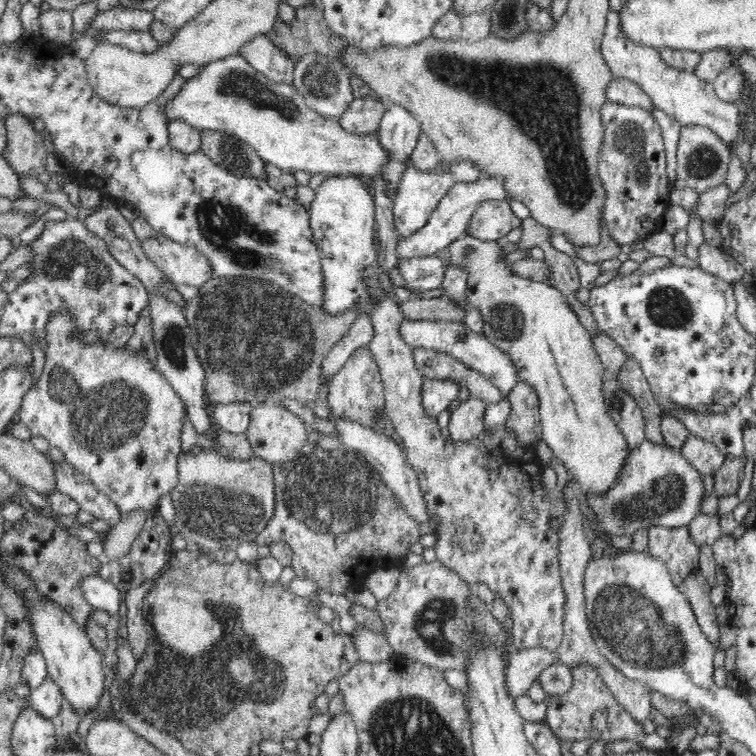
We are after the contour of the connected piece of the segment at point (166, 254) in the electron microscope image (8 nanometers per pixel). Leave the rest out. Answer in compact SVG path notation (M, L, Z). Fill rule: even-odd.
M164 235L144 242L146 256L176 285L201 287L213 277L208 258L194 247L174 242Z

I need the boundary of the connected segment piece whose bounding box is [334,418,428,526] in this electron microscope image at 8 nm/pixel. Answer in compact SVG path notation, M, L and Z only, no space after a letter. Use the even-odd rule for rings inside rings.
M350 418L340 420L334 427L338 429L338 438L348 449L360 452L365 460L378 470L386 483L386 489L392 491L400 499L411 518L419 526L428 524L428 505L425 504L424 497L421 496L420 485L417 484L416 480L416 471L407 462L407 456L400 449L398 442L382 435L382 433L376 433L376 431L366 428L358 421L354 422Z

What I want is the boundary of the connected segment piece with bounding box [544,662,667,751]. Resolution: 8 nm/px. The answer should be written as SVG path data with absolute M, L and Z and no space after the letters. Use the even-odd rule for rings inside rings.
M578 663L570 667L572 671L572 688L564 695L558 695L549 702L544 722L552 729L556 737L570 741L592 738L608 743L616 740L634 740L649 751L666 747L667 741L657 734L647 734L634 717L620 704L609 686L591 663Z

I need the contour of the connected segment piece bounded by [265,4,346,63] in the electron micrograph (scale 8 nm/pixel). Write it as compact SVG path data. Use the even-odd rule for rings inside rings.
M319 4L298 7L295 9L295 12L295 18L289 24L284 23L280 17L278 17L275 25L265 35L295 63L301 56L308 53L318 53L338 59L346 43L343 42L341 36L336 36L328 28Z

